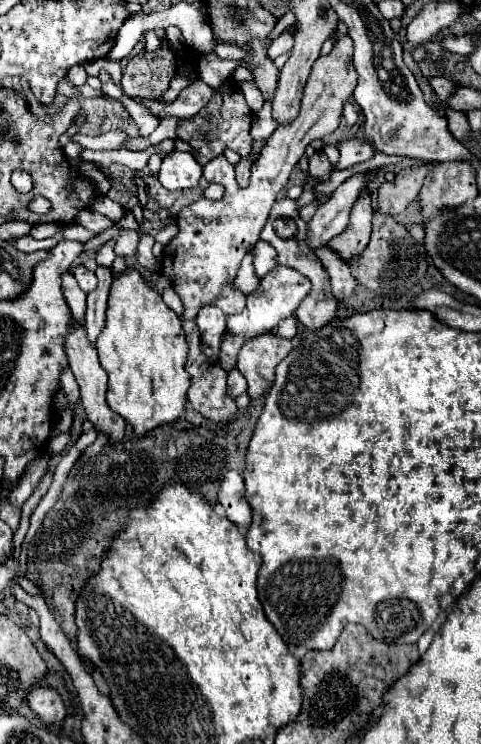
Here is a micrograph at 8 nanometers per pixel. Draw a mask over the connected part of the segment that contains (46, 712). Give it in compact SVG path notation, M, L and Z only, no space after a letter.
M34 687L28 695L28 705L38 713L44 723L62 725L66 717L66 707L60 695L48 687Z

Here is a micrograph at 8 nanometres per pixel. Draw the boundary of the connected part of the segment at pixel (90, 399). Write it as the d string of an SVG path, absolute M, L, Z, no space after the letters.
M74 323L74 333L70 333L70 337L66 337L66 355L70 361L70 369L80 385L80 399L82 405L86 409L86 417L88 421L92 421L94 429L98 429L100 433L108 435L108 443L120 443L124 437L124 429L126 429L126 421L118 415L112 413L112 409L106 403L106 391L108 391L108 375L102 369L102 365L98 363L98 355L96 349L90 345L90 341L86 339L86 331L82 325Z

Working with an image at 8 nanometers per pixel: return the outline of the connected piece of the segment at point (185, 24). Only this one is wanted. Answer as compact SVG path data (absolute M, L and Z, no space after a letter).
M184 1L174 3L170 9L164 9L160 13L142 15L142 27L144 33L148 29L164 29L166 25L178 25L184 41L188 47L200 51L200 53L214 53L214 33L210 29L206 9L202 3L194 3L194 7L184 7Z

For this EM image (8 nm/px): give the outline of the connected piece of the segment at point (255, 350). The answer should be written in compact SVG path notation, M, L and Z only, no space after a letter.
M274 333L258 335L246 341L238 353L236 369L248 381L250 399L258 399L274 385L276 365L290 353L290 339L280 339Z

